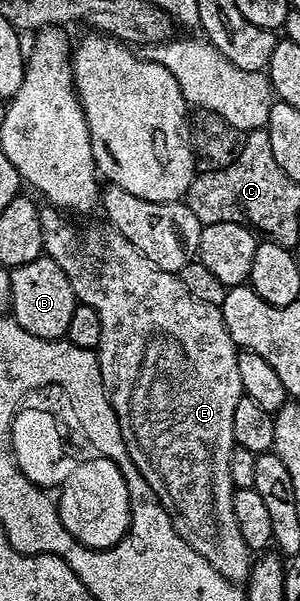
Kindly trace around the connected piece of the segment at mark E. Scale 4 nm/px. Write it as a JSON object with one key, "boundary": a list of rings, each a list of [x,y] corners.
{"boundary":[[[45,207],[40,212],[43,243],[45,244],[44,256],[50,257],[55,263],[59,263],[59,267],[63,267],[63,275],[67,275],[78,302],[82,305],[95,307],[95,315],[99,315],[99,327],[103,327],[103,335],[99,335],[99,343],[95,352],[99,359],[105,389],[109,393],[109,402],[117,413],[119,427],[123,431],[123,443],[127,443],[127,451],[131,455],[135,467],[139,467],[143,479],[147,479],[147,483],[151,483],[151,491],[155,491],[155,495],[169,510],[169,518],[177,534],[191,548],[199,551],[199,555],[203,555],[203,559],[207,559],[207,563],[211,563],[211,567],[215,567],[215,571],[219,571],[219,575],[223,575],[234,583],[249,581],[251,550],[247,547],[247,543],[243,543],[243,535],[239,531],[239,523],[235,519],[235,507],[233,506],[235,490],[231,479],[231,463],[229,462],[235,444],[233,440],[235,406],[239,404],[239,399],[243,395],[243,383],[239,383],[239,363],[237,362],[239,350],[234,345],[231,335],[223,323],[220,308],[211,303],[203,303],[203,299],[195,299],[195,295],[191,295],[191,291],[187,291],[187,287],[183,287],[178,274],[168,273],[155,267],[155,263],[148,261],[135,246],[127,243],[127,239],[123,239],[123,235],[119,235],[119,231],[114,225],[100,223],[101,225],[77,226],[73,222],[76,220],[63,215],[60,209]]]}

